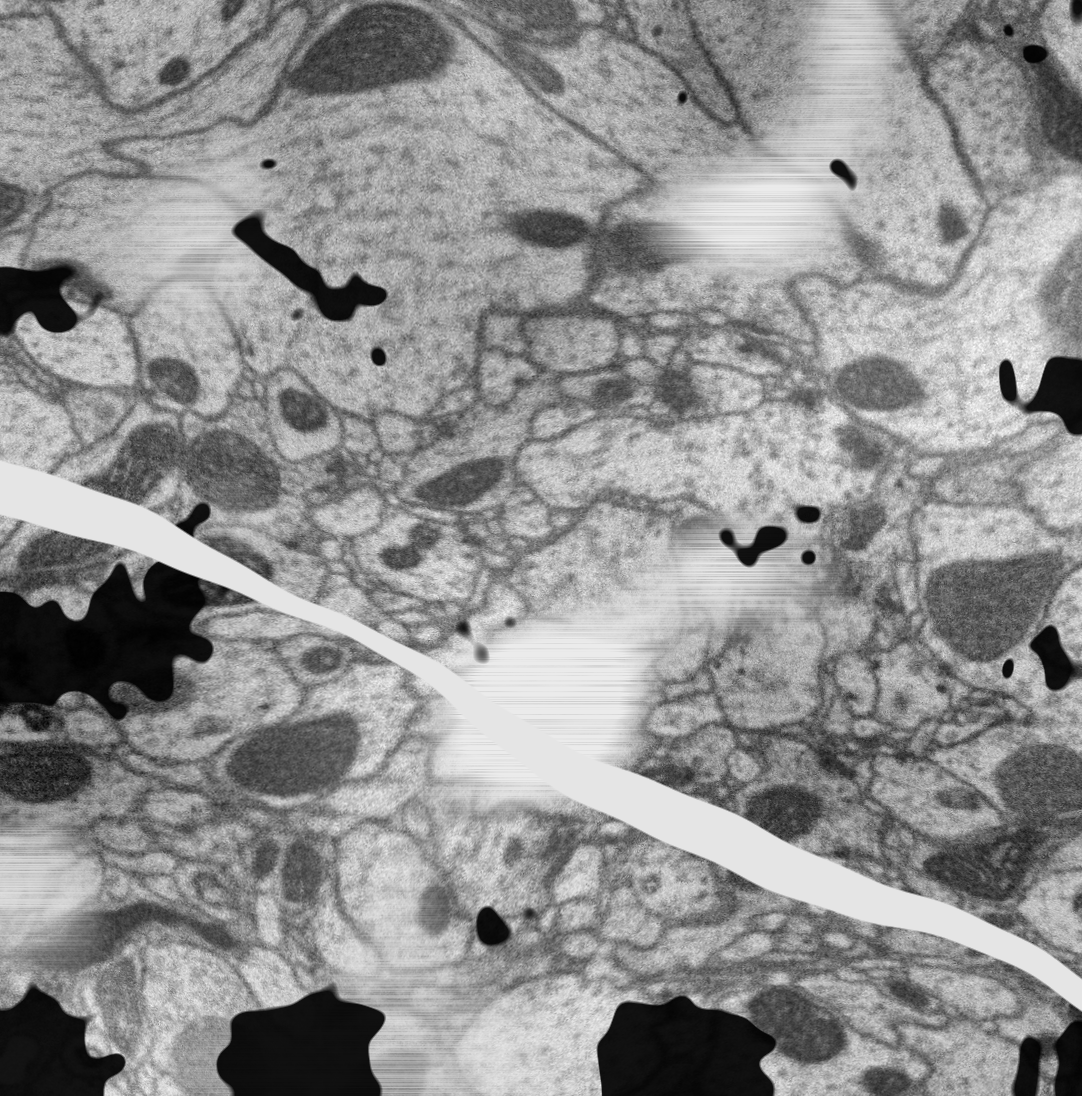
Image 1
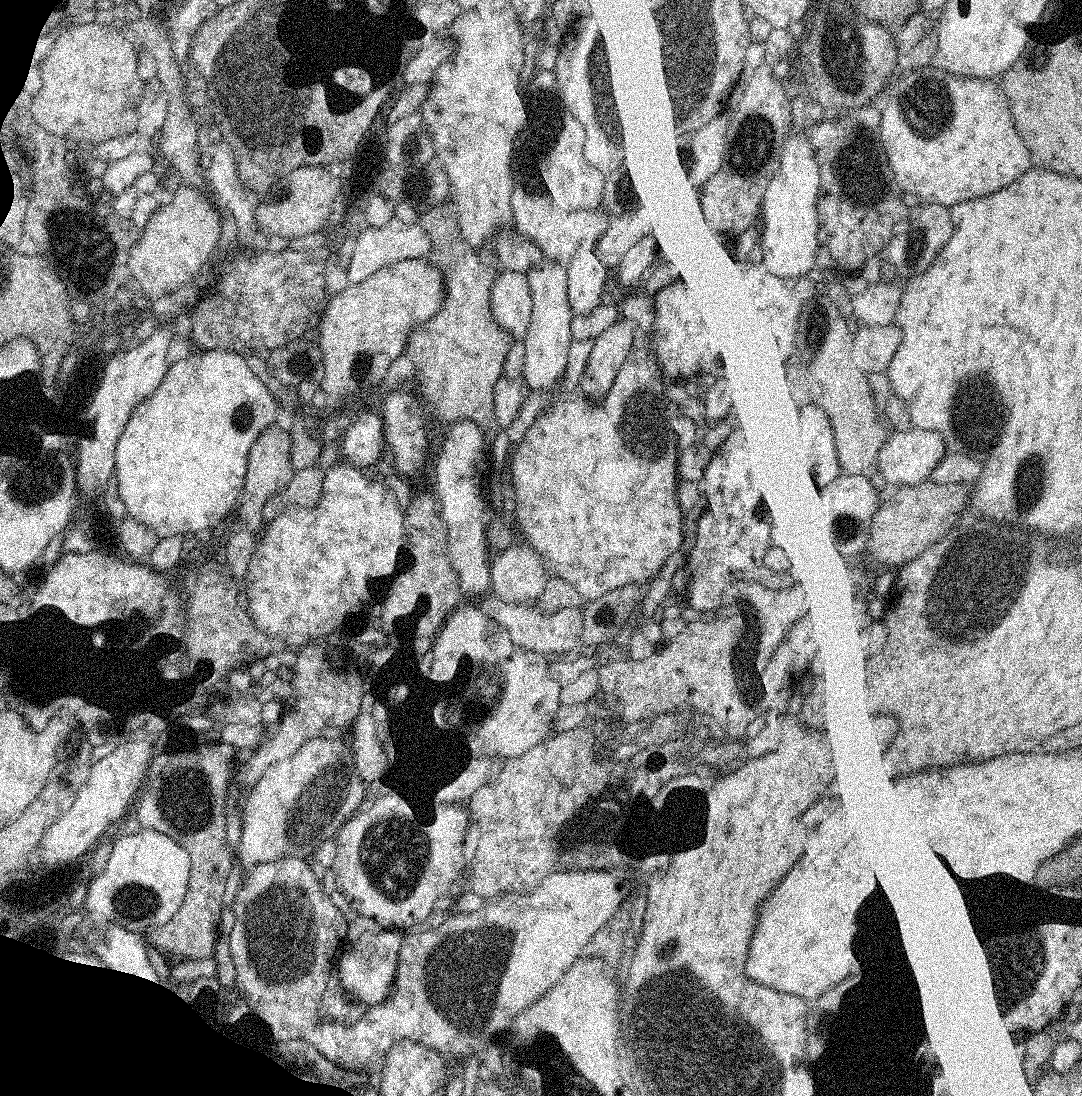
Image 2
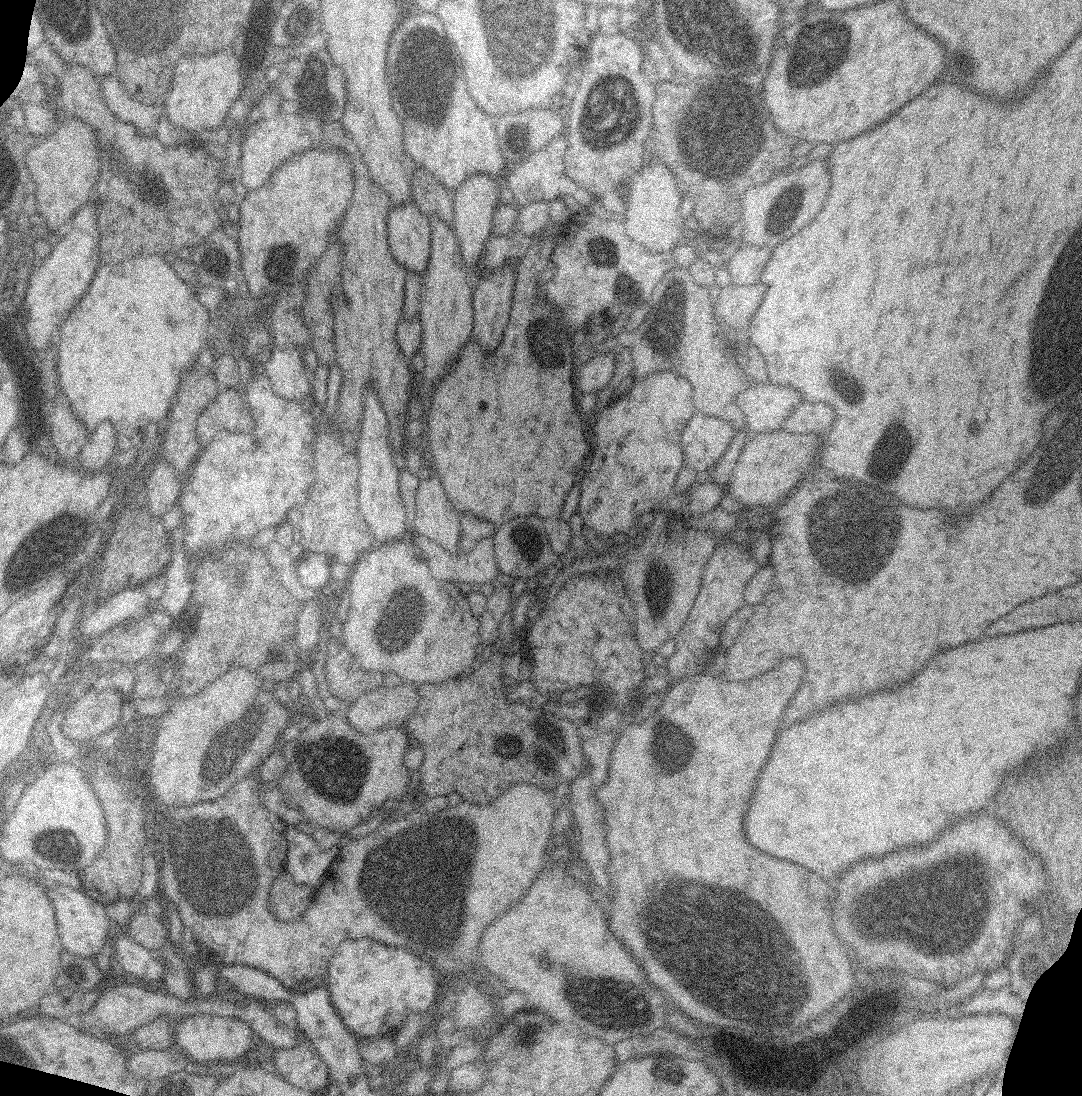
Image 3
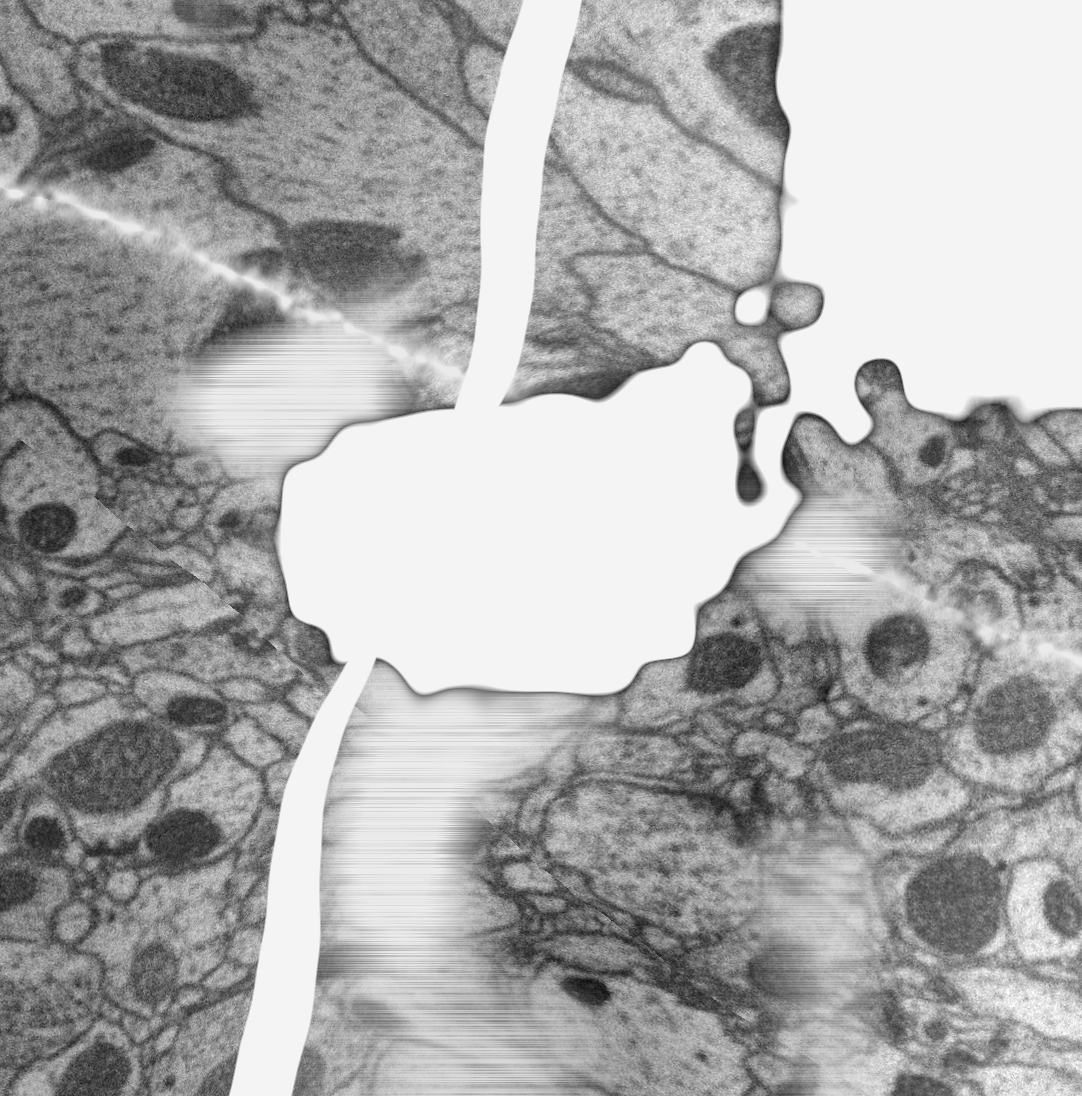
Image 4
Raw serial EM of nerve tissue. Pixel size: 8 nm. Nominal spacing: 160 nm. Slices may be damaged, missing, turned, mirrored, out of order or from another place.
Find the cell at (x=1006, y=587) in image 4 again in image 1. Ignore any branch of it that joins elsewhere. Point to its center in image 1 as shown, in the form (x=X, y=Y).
(x=967, y=723)

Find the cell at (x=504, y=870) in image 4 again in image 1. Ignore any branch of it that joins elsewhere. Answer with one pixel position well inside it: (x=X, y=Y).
(x=581, y=873)

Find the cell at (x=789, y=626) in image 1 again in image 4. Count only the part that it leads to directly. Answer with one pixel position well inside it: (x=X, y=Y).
(x=706, y=652)

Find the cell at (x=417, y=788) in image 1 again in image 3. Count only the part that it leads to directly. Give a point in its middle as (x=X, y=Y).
(x=358, y=7)

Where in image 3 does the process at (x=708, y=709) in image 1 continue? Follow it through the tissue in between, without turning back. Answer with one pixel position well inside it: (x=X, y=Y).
(x=380, y=506)

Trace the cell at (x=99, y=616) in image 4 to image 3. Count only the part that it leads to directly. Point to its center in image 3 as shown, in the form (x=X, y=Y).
(x=652, y=223)

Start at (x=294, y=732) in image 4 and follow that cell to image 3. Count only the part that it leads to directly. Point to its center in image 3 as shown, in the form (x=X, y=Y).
(x=542, y=179)

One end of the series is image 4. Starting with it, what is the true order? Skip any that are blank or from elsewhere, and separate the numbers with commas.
4, 2, 3, 1

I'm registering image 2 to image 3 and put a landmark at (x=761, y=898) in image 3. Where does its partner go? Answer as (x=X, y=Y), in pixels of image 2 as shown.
(x=761, y=1026)

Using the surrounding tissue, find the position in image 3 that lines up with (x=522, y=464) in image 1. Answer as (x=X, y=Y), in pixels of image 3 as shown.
(x=662, y=398)

